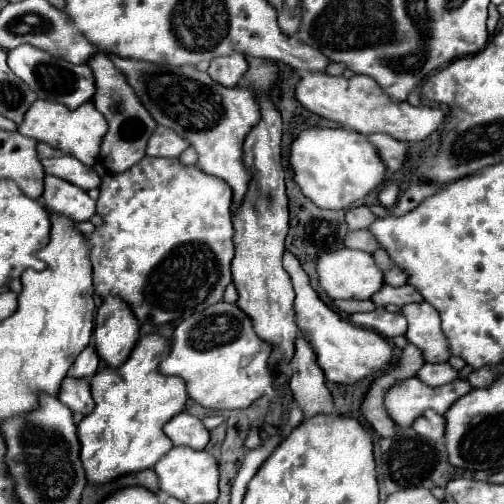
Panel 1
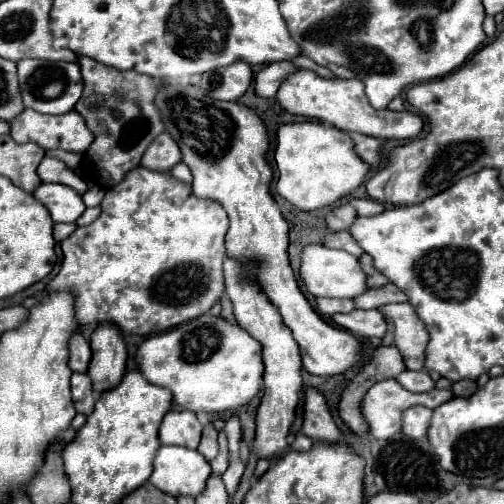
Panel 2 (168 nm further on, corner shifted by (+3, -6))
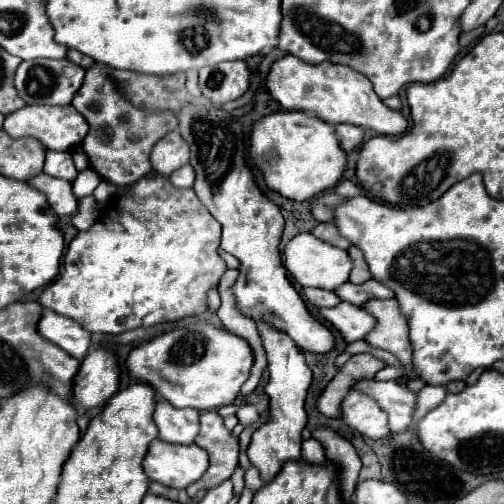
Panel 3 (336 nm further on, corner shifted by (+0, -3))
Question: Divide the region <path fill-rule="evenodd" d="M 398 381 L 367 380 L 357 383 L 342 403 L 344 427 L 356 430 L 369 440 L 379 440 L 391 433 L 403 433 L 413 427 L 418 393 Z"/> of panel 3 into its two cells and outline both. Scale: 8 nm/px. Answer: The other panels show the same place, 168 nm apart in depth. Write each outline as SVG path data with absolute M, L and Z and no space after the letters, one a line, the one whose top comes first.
M360 381L356 390L370 395L387 413L391 433L403 433L413 427L413 414L416 410L418 393L398 381Z
M352 389L342 403L344 427L356 430L369 440L390 435L387 413L363 391Z

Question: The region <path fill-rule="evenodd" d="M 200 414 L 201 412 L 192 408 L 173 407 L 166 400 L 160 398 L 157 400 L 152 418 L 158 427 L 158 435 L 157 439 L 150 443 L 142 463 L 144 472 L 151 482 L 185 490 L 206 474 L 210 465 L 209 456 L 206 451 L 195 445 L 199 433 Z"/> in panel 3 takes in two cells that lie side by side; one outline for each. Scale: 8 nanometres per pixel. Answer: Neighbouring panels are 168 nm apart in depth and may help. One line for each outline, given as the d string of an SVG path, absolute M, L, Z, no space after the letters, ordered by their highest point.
M159 398L152 416L155 426L158 427L157 439L174 444L195 444L199 433L200 414L201 412L192 408L173 407Z
M160 439L150 443L142 463L151 482L180 490L199 481L209 465L209 456L198 445L174 444Z

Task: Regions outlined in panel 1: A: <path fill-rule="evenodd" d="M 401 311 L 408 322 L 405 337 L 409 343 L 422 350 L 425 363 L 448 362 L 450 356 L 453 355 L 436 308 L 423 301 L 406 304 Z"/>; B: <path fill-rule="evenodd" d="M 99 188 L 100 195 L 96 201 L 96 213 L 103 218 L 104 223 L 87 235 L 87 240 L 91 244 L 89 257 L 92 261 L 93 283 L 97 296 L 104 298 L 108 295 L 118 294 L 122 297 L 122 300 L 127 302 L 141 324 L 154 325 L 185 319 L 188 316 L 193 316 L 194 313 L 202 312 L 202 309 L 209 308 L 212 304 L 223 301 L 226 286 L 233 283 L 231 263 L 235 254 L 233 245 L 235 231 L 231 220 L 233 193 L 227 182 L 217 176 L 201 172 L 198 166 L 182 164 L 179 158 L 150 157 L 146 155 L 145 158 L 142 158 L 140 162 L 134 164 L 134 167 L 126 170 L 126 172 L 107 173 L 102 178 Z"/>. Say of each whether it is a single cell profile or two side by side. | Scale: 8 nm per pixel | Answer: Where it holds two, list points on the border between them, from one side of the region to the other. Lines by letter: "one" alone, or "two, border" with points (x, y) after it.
A: one
B: one

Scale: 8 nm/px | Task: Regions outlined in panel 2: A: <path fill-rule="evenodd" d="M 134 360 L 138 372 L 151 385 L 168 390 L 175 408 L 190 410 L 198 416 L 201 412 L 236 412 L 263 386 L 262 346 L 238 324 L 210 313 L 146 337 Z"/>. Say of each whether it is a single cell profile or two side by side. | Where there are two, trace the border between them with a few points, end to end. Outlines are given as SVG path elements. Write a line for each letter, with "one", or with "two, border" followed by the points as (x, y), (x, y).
A: one

